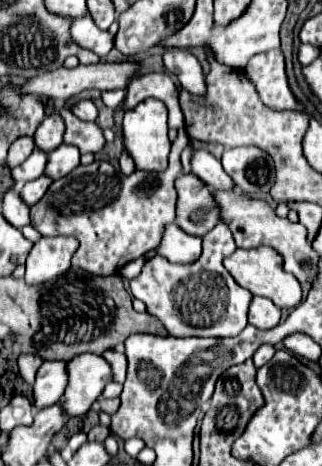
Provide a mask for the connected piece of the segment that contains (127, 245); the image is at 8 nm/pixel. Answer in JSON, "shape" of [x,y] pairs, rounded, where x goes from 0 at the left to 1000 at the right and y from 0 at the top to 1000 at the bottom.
{"shape":[[[559,277],[534,307],[528,350],[516,367],[491,376],[416,367],[391,380],[335,345],[292,345],[286,354],[236,358],[211,380],[168,388],[143,418],[93,448],[99,487],[137,509],[236,509],[248,530],[224,552],[230,573],[304,594],[373,586],[391,564],[478,534],[497,521],[516,483],[540,479],[540,388],[565,371],[559,328],[578,311],[584,290]]]}

